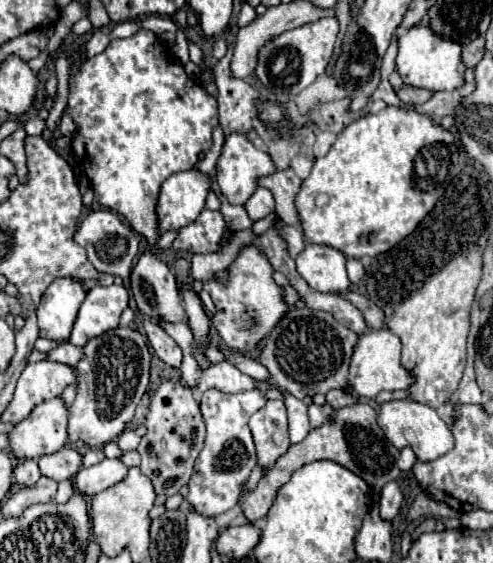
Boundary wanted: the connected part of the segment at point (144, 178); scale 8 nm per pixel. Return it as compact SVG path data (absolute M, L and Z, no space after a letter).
M137 30L129 38L115 38L109 46L93 56L85 58L85 46L69 56L69 98L63 114L67 112L77 132L73 136L73 152L81 154L79 162L91 180L95 202L119 212L129 220L135 232L147 238L149 244L157 244L157 190L161 182L173 172L191 170L199 162L199 154L205 146L211 146L211 132L217 126L217 100L205 92L203 84L187 76L179 62L173 62L165 52L165 44L151 30Z

